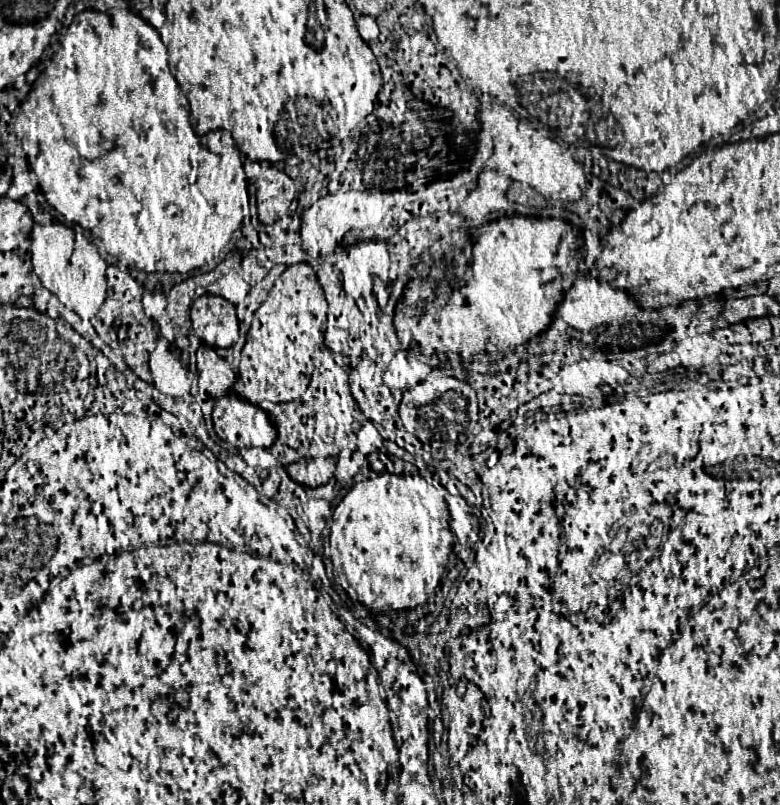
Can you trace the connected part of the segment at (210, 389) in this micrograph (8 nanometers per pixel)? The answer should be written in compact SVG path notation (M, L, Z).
M209 345L199 347L197 351L197 371L199 387L211 397L225 397L233 391L235 373Z

